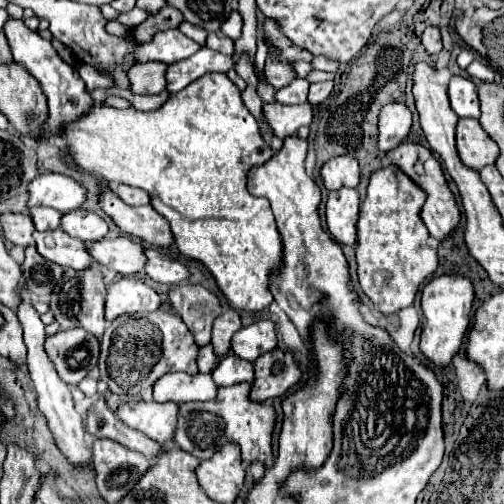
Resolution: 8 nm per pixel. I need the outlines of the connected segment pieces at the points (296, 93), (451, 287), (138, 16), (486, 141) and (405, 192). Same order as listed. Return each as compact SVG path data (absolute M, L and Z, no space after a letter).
M296 77L294 81L290 81L286 87L282 87L282 89L276 89L276 101L280 101L280 103L302 103L302 101L306 101L306 97L308 97L308 81L306 79L300 79L300 77Z
M438 275L422 289L422 313L424 313L424 327L422 327L422 353L434 361L436 365L444 367L452 361L458 353L462 339L468 331L470 311L474 301L474 287L468 277L464 275Z
M134 7L132 11L118 15L118 21L120 21L122 25L128 25L128 27L136 27L136 25L140 25L140 23L142 23L146 17L148 17L148 15L146 15L146 11L138 11L138 7Z
M460 119L456 127L456 147L466 167L480 171L486 165L494 165L498 157L498 145L488 137L478 119Z
M384 167L374 171L368 183L368 195L360 205L358 217L358 279L362 291L384 315L396 313L410 307L420 283L430 277L438 267L438 255L428 247L428 229L420 219L422 203L426 195L394 167Z

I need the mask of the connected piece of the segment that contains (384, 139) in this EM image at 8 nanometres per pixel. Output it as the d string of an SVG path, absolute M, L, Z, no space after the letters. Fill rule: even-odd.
M396 101L384 105L378 117L378 149L386 153L398 147L406 139L410 127L412 127L412 113L404 103Z

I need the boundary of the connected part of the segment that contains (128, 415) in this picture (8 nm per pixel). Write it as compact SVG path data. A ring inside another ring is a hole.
M126 401L120 405L116 413L128 427L142 431L150 439L166 445L174 439L176 419L178 419L178 405L176 403L134 403Z

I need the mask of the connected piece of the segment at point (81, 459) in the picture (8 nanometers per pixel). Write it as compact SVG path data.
M20 289L20 291L22 291L22 307L18 307L16 313L18 313L18 319L20 319L22 329L24 329L24 343L26 343L26 349L28 349L26 365L28 365L30 377L34 381L34 389L38 393L38 407L44 413L48 429L52 431L52 437L54 437L58 449L62 451L62 455L66 457L66 461L72 463L74 467L80 467L80 469L88 467L90 461L92 461L92 453L88 451L88 445L84 441L84 419L74 409L70 387L58 379L58 373L54 371L54 365L46 359L44 323L40 321L40 315L32 309L30 293L26 289Z

